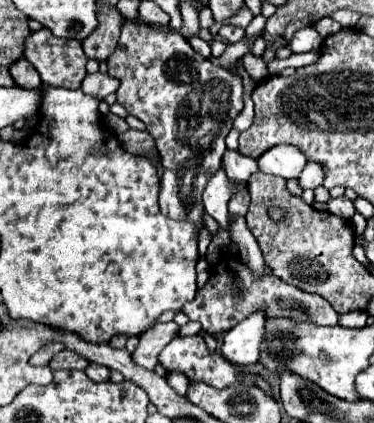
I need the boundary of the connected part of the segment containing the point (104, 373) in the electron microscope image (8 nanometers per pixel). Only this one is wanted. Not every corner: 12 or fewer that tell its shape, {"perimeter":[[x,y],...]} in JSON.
{"perimeter":[[91,363],[85,369],[93,381],[109,381],[109,369]]}

